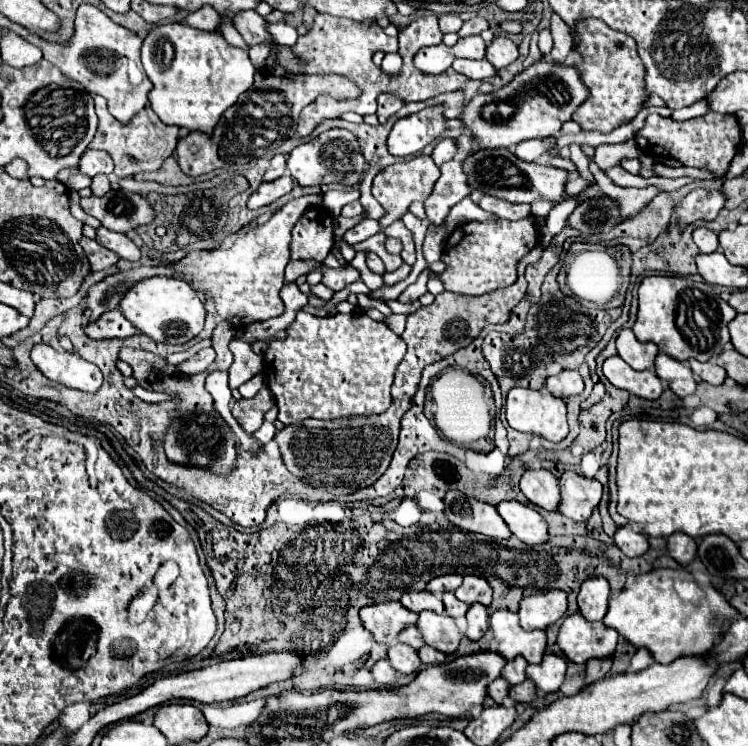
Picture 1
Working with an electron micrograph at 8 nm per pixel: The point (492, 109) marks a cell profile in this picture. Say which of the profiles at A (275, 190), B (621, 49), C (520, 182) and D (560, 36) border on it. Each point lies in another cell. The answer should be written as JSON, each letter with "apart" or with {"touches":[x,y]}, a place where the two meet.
{"A":"apart","B":{"touches":[588,89]},"C":{"touches":[496,147]},"D":{"touches":[556,61]}}

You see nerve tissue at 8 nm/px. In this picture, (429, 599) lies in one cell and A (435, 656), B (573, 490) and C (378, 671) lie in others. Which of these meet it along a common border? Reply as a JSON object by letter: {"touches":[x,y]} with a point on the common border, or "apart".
{"A":"apart","B":"apart","C":"apart"}

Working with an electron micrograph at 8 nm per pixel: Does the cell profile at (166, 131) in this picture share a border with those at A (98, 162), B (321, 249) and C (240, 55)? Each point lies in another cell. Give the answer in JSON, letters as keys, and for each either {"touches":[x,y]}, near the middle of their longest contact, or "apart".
{"A":{"touches":[107,152]},"B":"apart","C":{"touches":[160,118]}}

